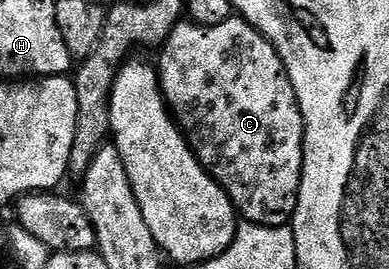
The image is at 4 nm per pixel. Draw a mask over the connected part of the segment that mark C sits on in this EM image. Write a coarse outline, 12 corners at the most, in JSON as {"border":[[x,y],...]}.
{"border":[[181,21],[164,101],[239,218],[291,224],[304,118],[272,42]]}

